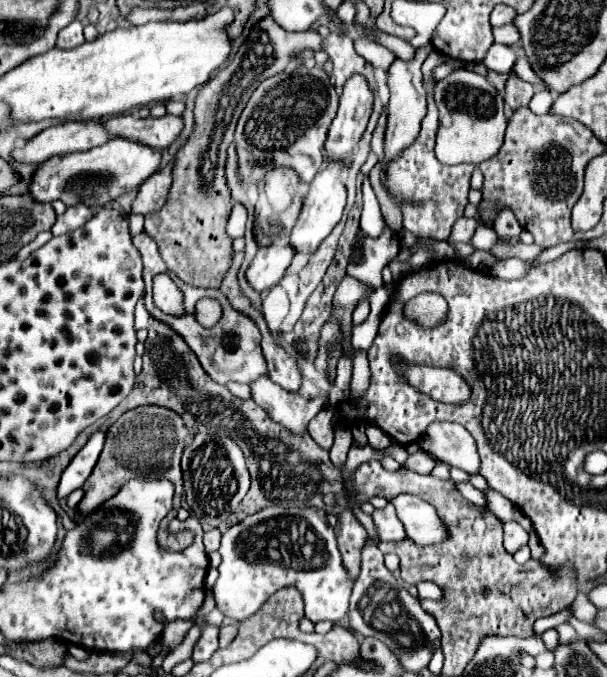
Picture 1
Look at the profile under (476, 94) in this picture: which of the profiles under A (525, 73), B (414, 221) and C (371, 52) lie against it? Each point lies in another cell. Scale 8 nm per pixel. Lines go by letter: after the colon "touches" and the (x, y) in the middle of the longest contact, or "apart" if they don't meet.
A: apart
B: touches (435, 135)
C: apart

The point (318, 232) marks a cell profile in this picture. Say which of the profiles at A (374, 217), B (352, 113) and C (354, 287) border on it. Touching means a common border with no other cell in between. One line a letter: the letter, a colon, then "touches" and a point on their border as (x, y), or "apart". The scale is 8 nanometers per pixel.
A: apart
B: touches (338, 158)
C: apart

